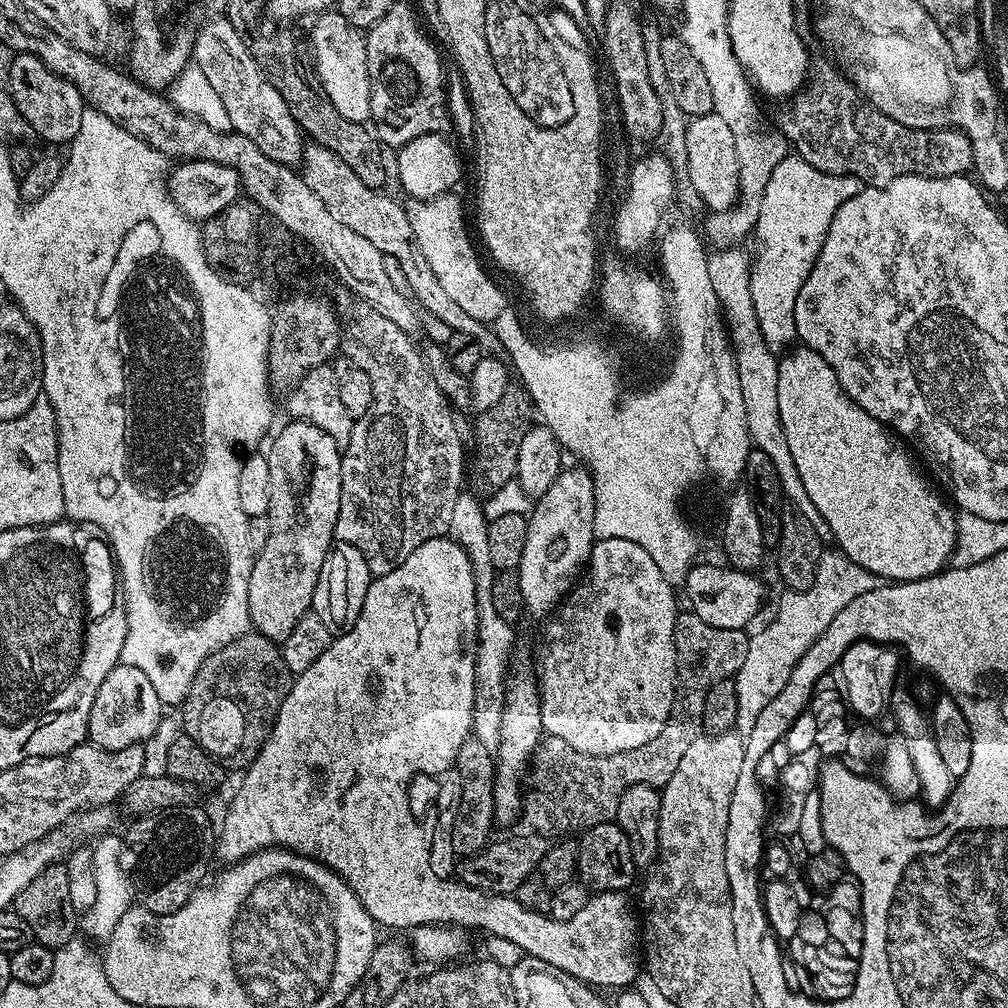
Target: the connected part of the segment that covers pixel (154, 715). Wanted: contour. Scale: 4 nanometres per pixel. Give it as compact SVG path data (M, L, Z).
M119 663L114 670L110 670L110 674L106 674L106 678L102 678L102 686L98 686L98 694L94 694L94 706L90 706L88 718L88 740L106 750L126 750L126 746L144 744L151 738L161 717L160 695L154 690L150 678L146 678L146 674L138 670L138 666Z

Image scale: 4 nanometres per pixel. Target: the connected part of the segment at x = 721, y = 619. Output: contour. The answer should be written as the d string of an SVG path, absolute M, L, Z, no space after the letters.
M693 564L682 585L682 591L688 595L687 607L702 622L718 630L747 629L748 620L754 619L764 604L764 584L759 575L720 564Z

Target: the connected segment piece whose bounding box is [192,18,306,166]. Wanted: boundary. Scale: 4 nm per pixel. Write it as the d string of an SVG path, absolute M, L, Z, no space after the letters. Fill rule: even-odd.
M226 18L209 19L196 33L192 60L195 67L200 68L202 74L206 74L206 82L214 86L214 94L222 98L222 106L226 106L226 114L230 114L231 131L250 138L250 142L254 142L254 146L258 146L258 150L262 150L266 158L279 164L295 165L304 159L306 137L297 126L296 119L290 114L282 94L278 94L278 90L274 90L274 86L270 86L270 82L262 74L258 62L252 56L249 41L240 36L243 36L241 29L234 27Z

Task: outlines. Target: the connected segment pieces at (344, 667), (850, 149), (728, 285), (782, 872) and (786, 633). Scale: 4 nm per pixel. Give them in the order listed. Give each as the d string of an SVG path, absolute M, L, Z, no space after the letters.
M439 536L433 540L422 542L418 550L414 550L390 574L378 576L373 579L371 586L366 590L366 602L362 602L362 610L358 618L350 628L343 629L333 639L332 644L326 650L322 650L321 656L306 671L299 673L293 679L286 698L276 715L276 721L272 732L266 738L262 750L254 758L254 762L243 769L244 781L240 789L232 796L228 804L228 813L224 816L224 829L219 829L218 839L214 845L214 852L225 861L225 865L231 866L237 860L244 860L247 856L253 856L264 848L288 848L303 856L311 856L319 864L324 864L330 870L334 870L349 884L362 906L370 914L370 918L376 921L381 929L406 928L413 930L420 925L447 925L457 926L462 930L468 928L481 928L516 948L521 948L524 956L533 956L550 966L558 966L566 974L578 978L582 983L595 986L597 989L616 988L624 990L635 985L636 977L642 968L642 960L638 955L638 916L632 913L632 904L627 900L624 892L596 892L574 914L574 918L555 920L542 912L526 910L522 902L518 902L515 895L500 895L494 892L484 891L480 887L472 887L460 882L459 879L449 878L440 880L434 870L430 870L430 842L432 837L427 827L422 828L408 800L404 797L404 787L412 780L412 772L421 772L422 775L439 778L447 768L453 767L458 758L458 750L462 748L462 742L466 742L473 735L472 715L474 714L474 662L476 654L474 641L476 638L476 623L478 622L478 610L476 609L476 589L478 585L474 578L472 563L468 552L462 550L451 538Z
M820 60L811 65L810 79L799 94L787 101L788 109L780 116L779 131L783 133L795 155L801 156L810 166L835 176L857 176L871 187L884 188L903 176L962 176L973 171L972 144L967 131L955 127L907 128L902 122L894 122L886 114L864 99L859 88L838 71L835 63Z
M730 247L724 251L713 251L709 255L709 272L711 285L717 294L720 310L723 313L724 323L728 329L728 338L732 345L732 353L736 359L738 370L738 386L742 386L742 406L746 406L746 426L748 439L762 454L770 457L774 462L774 470L778 470L780 491L783 499L788 500L795 511L809 518L816 516L814 502L806 494L806 486L802 486L802 478L798 478L798 466L794 466L794 454L790 454L790 446L786 446L786 434L782 434L782 418L778 414L778 366L780 365L777 353L771 352L762 338L762 330L758 330L758 318L754 318L754 301L750 298L750 270L752 261L749 253L743 252L743 247Z
M820 781L818 786L818 794L814 794L802 808L798 809L798 840L792 846L760 846L761 855L757 857L757 865L762 866L760 872L756 872L762 880L774 880L774 884L782 884L788 886L796 898L796 926L792 930L792 934L788 936L778 936L775 944L824 944L824 940L820 940L820 936L824 936L824 932L820 932L820 928L824 928L824 918L818 914L818 906L814 906L814 902L826 900L834 894L834 890L842 884L846 884L846 878L852 878L852 870L842 876L842 878L834 878L828 884L814 884L810 878L810 866L812 862L822 856L828 850L838 850L836 844L832 844L832 836L828 836L828 828L824 828L824 783Z
M839 550L821 551L818 570L814 582L808 588L785 591L785 596L781 598L780 605L776 608L776 636L768 640L768 660L760 660L756 664L756 673L752 676L752 700L742 698L738 702L738 718L736 719L735 731L741 736L747 737L750 730L754 730L754 722L758 722L758 714L774 702L774 697L778 695L778 690L786 686L794 666L810 650L810 646L838 618L838 614L854 598L862 598L870 590L878 587L878 578L870 574L862 566L858 566L848 556Z

